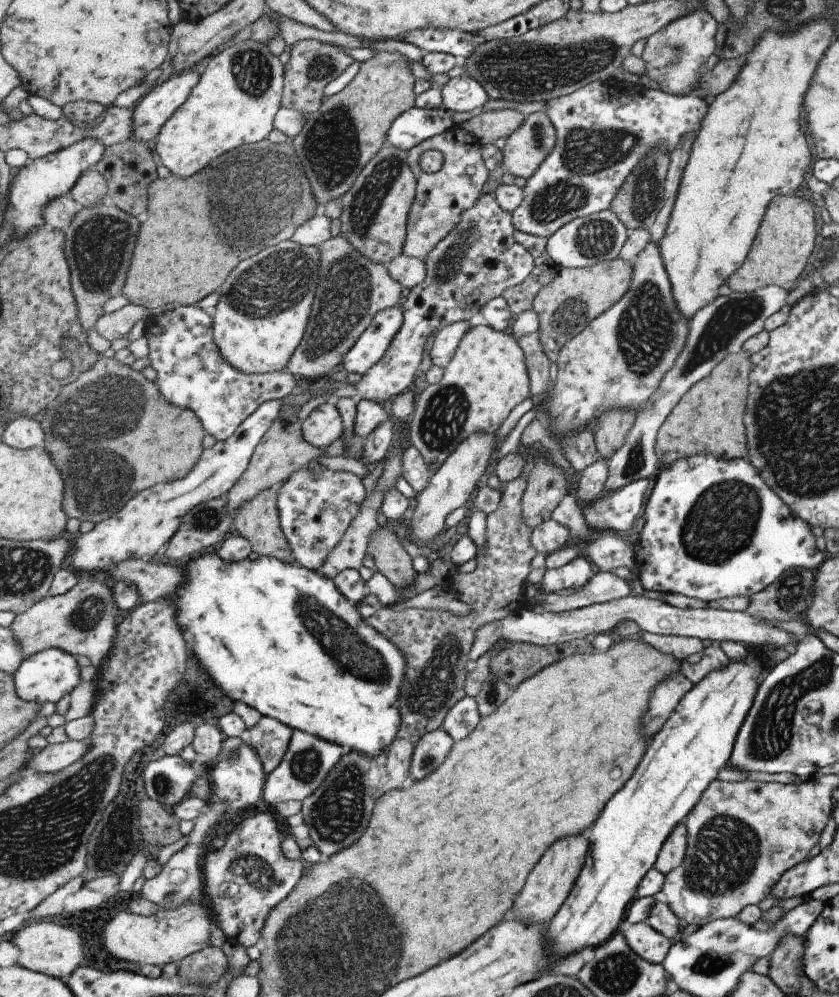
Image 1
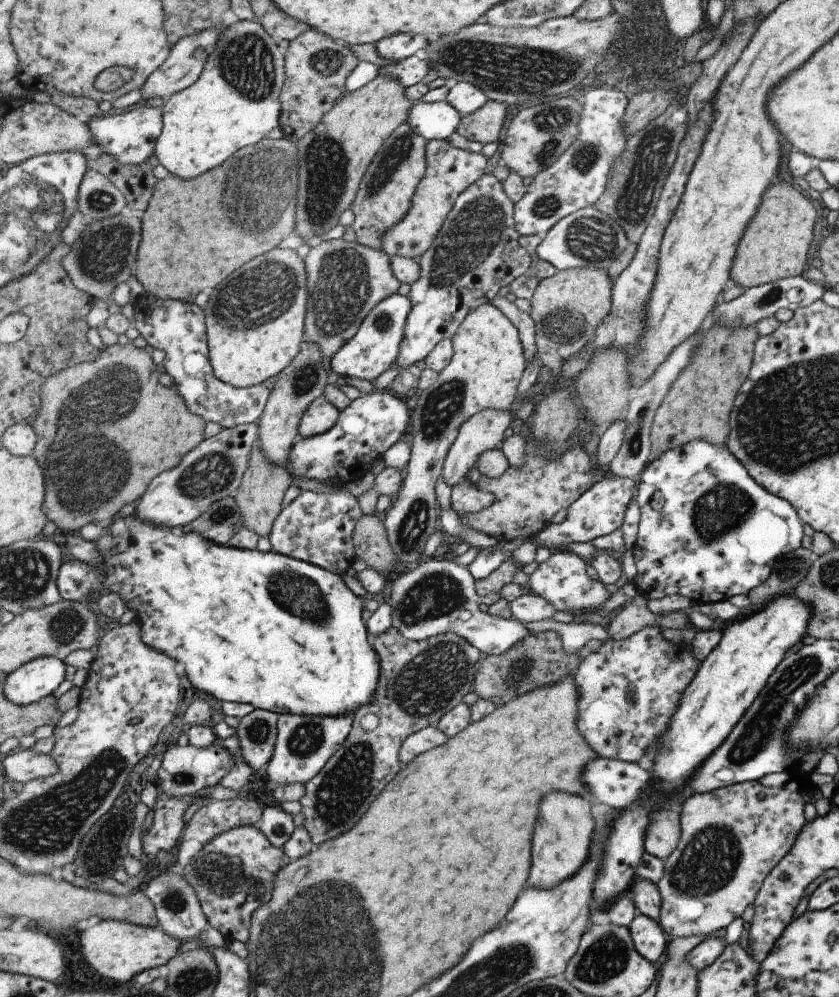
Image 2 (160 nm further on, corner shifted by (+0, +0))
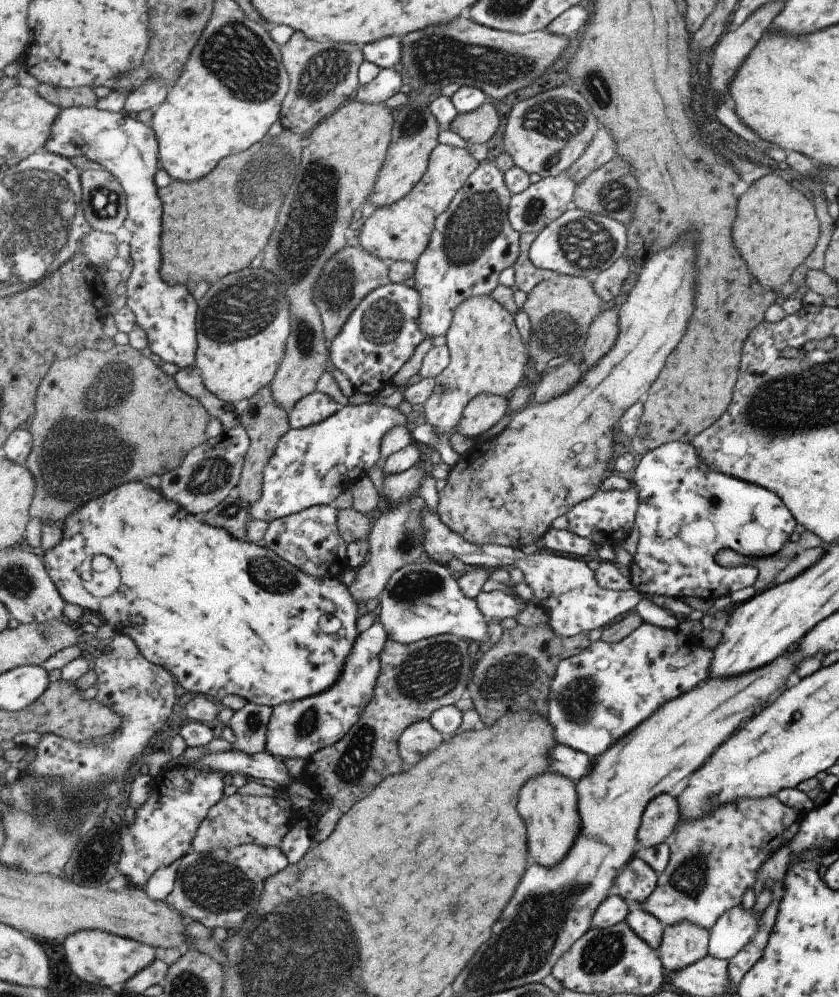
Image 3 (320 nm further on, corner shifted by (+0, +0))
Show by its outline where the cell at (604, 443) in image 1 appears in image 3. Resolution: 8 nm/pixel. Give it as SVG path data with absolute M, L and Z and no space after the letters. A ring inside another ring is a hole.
M616 304L605 305L594 318L587 335L583 354L585 363L589 368L614 345L618 333L618 316Z

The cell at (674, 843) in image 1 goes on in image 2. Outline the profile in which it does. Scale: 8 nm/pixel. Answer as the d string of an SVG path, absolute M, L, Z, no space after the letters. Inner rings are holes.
M659 808L659 812L655 812L655 826L651 826L651 832L645 836L645 852L664 860L677 846L680 833L679 819L679 813Z

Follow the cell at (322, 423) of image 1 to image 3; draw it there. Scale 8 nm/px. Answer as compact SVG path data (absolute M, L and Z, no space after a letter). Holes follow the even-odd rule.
M319 390L308 394L298 402L295 408L289 410L290 428L302 429L334 416L340 410L340 404L330 394Z

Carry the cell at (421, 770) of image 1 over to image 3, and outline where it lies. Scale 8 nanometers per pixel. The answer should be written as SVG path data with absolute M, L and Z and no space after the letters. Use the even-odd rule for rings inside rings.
M430 720L411 725L402 734L400 741L400 753L406 768L414 767L429 753L436 751L445 741L445 735L441 734Z

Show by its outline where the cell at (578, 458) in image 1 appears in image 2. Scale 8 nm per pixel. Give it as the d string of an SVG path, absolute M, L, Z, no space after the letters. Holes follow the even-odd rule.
M495 297L494 303L497 308L502 311L511 319L511 322L519 329L527 360L533 358L537 354L537 329L535 321L530 314L523 312L515 302L507 300L506 297Z

